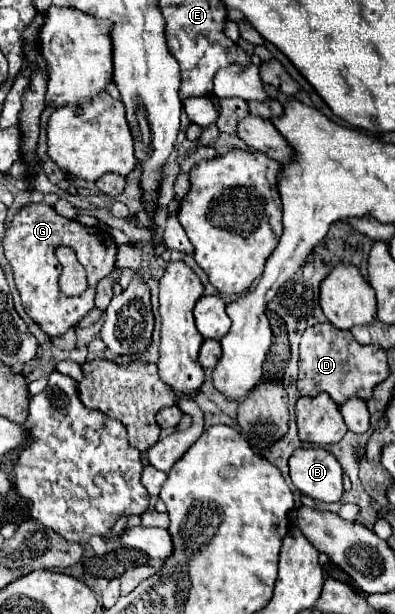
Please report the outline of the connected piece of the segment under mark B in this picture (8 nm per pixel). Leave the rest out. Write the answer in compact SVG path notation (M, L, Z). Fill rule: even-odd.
M300 448L290 456L290 478L294 486L322 502L340 502L342 488L342 466L324 448Z

